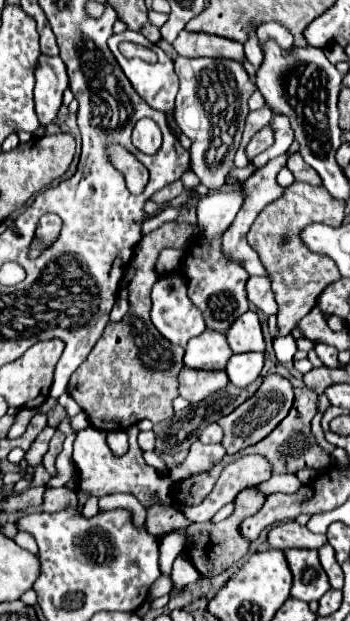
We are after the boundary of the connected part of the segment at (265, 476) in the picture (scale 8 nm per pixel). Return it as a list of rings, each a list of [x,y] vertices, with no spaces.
[[[257,454],[241,456],[239,460],[225,466],[213,492],[201,504],[187,506],[187,508],[179,508],[179,504],[173,504],[173,508],[191,522],[209,522],[219,508],[231,502],[231,492],[239,492],[241,486],[267,482],[271,474],[273,474],[273,468],[267,458]]]

